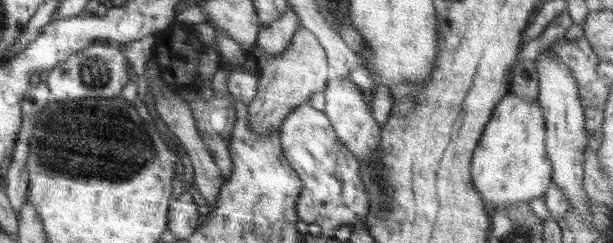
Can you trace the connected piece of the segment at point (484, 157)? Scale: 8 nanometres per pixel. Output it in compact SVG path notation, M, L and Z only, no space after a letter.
M509 92L493 110L473 152L471 181L491 217L522 202L543 198L552 183L552 165L545 144L545 117L540 104L524 101Z

